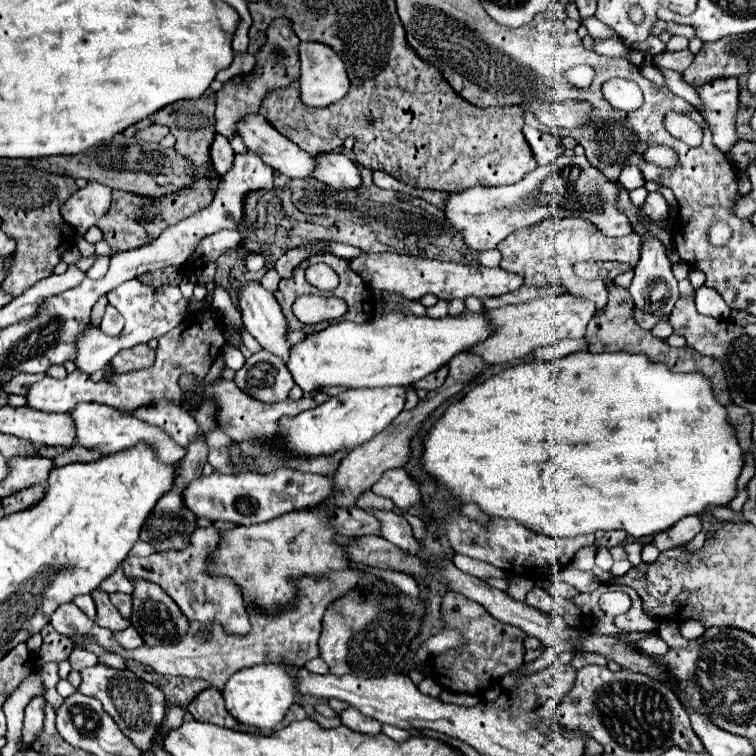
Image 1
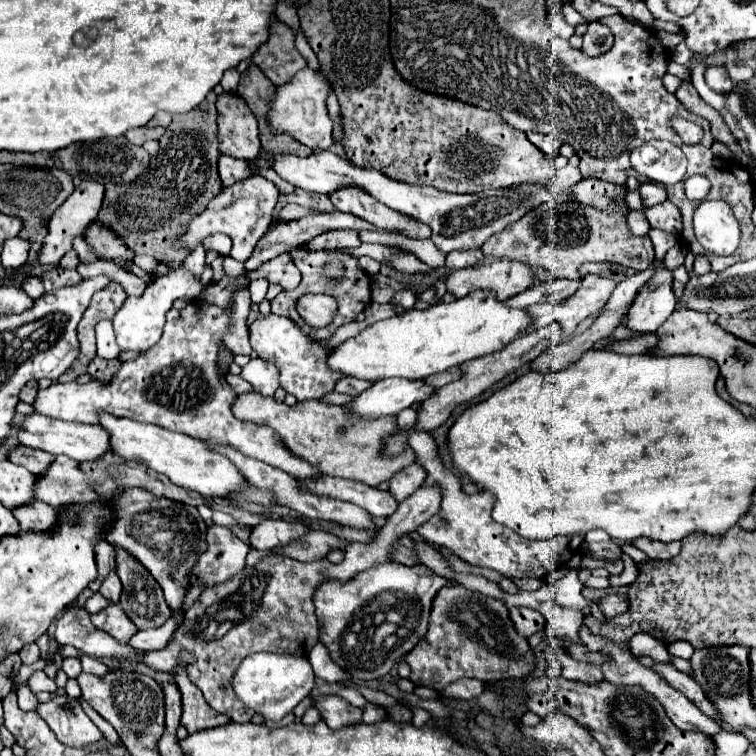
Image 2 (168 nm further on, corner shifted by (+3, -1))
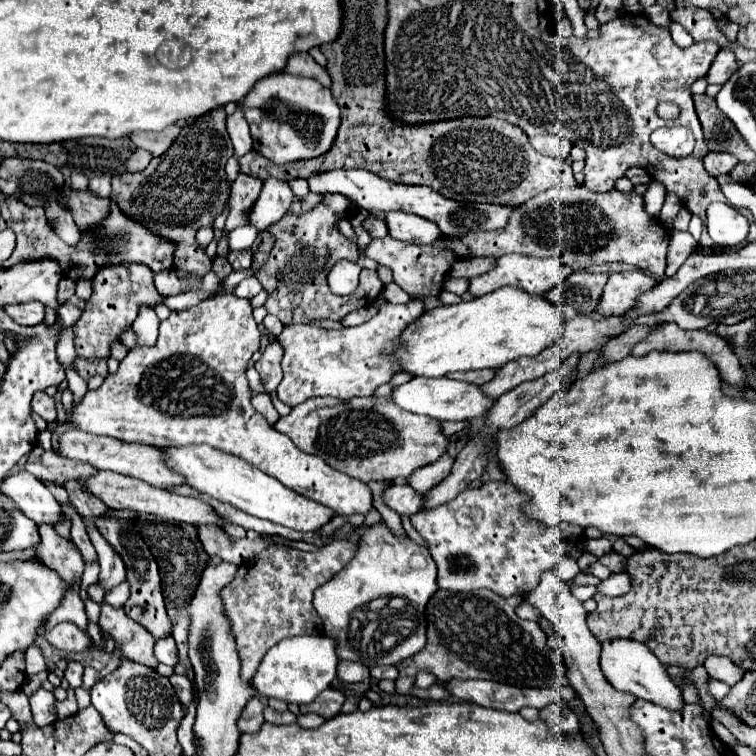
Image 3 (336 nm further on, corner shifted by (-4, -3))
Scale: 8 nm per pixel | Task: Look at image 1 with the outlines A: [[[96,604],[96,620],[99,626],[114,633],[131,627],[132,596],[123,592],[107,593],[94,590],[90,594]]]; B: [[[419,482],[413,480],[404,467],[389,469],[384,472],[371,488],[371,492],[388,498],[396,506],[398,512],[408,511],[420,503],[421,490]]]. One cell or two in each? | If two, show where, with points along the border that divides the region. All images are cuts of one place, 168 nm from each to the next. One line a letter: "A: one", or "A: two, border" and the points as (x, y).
A: two, border (109, 593), (108, 598), (112, 605), (129, 619)
B: one

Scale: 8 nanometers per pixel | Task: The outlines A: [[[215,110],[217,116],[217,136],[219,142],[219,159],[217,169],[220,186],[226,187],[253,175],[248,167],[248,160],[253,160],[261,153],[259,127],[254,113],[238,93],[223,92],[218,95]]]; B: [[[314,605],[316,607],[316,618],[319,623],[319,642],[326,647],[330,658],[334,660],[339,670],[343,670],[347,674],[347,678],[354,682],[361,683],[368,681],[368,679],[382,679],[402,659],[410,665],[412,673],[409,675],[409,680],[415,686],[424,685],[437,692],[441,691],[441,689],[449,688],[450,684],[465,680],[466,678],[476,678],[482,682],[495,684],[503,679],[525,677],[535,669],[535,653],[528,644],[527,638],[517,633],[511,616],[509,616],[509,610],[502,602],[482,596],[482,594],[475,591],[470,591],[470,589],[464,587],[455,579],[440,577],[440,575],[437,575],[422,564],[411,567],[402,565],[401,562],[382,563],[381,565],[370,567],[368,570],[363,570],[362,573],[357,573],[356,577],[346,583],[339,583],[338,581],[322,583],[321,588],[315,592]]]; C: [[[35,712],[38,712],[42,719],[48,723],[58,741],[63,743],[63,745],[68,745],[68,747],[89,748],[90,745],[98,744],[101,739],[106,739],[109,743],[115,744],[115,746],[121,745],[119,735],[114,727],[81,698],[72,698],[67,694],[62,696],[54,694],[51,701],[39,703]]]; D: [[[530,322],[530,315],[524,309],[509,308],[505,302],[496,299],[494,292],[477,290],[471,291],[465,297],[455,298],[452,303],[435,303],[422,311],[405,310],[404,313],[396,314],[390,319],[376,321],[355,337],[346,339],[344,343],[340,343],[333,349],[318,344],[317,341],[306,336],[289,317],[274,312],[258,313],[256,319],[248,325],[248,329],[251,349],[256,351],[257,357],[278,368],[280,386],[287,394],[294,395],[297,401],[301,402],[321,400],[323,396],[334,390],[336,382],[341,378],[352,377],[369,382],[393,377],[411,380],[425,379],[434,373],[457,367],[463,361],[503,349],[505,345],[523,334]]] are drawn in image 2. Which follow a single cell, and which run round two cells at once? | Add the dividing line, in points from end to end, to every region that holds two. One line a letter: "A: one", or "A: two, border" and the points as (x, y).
A: two, border (219, 154), (230, 154), (238, 159), (243, 158), (246, 161)
B: two, border (459, 584), (442, 586), (435, 593), (431, 603), (425, 634), (405, 655), (405, 659)
C: two, border (79, 699), (81, 707), (105, 738)
D: two, border (332, 349), (325, 357), (325, 364), (341, 377)

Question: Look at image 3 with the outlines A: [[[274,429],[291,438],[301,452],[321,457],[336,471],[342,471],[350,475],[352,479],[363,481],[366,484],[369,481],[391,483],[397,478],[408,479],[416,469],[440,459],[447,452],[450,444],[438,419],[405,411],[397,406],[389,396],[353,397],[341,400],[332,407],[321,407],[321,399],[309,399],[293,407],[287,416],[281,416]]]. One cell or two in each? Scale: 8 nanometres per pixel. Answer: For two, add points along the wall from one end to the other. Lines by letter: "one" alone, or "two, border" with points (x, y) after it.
A: one

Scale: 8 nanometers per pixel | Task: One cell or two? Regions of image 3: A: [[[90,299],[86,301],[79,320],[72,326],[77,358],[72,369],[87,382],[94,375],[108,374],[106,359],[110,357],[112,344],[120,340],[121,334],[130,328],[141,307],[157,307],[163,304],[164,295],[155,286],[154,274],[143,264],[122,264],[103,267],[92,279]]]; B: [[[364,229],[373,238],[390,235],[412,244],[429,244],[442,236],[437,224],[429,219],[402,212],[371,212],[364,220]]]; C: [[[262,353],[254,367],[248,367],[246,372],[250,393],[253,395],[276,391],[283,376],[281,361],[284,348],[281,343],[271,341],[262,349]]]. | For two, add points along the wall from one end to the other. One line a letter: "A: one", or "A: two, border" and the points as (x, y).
A: two, border (77, 357), (97, 357), (105, 360)
B: two, border (370, 216), (380, 216), (385, 222), (388, 234)
C: two, border (254, 365), (254, 369), (260, 376), (266, 392)

